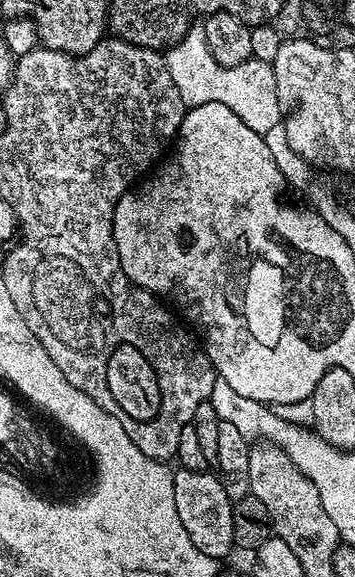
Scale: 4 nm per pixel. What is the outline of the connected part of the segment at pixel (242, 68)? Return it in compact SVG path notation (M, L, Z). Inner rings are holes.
M212 55L209 63L213 63L213 67L205 67L205 71L201 71L201 63L193 63L193 67L197 67L197 83L193 83L193 87L197 87L199 104L218 101L219 104L227 105L233 113L243 118L243 123L249 129L260 135L265 135L270 128L283 121L278 104L277 82L270 64L251 58L243 65L223 66Z

